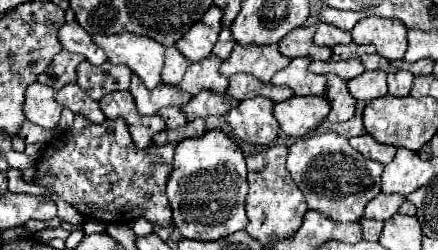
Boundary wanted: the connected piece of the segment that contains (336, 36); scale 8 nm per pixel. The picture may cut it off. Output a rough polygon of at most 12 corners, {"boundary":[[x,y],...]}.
{"boundary":[[319,24],[313,42],[317,46],[349,44],[351,34]]}

